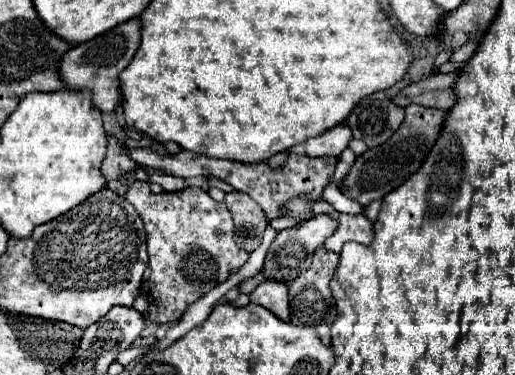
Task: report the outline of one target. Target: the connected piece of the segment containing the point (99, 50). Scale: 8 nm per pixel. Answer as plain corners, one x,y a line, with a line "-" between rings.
134,18
130,22
118,24
114,30
108,30
106,34
68,50
58,66
60,78
68,90
90,90
92,102
100,112
114,112
114,108
120,104
118,74
130,64
132,56
138,50
138,44
140,44
140,20

